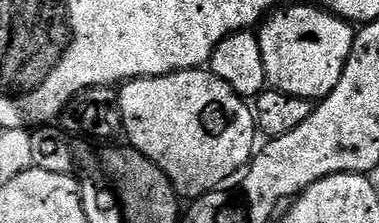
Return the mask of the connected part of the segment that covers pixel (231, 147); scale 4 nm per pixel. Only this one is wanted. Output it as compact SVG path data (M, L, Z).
M211 69L178 70L174 74L153 78L130 78L119 87L118 101L123 133L128 134L132 141L129 142L131 149L152 161L168 177L181 199L195 200L223 187L227 178L234 177L236 173L239 175L254 157L258 131L253 107L239 98L226 80L214 76Z

